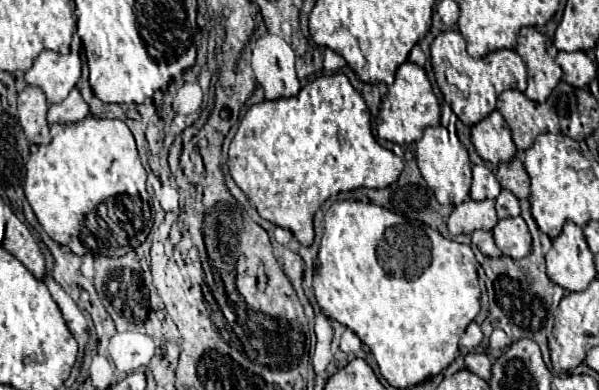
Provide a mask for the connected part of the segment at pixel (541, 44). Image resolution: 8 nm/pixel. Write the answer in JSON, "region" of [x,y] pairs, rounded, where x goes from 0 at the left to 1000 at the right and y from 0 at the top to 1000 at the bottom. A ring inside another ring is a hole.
{"region":[[[873,69],[866,79],[860,131],[870,141],[870,151],[880,167],[883,218],[876,244],[886,259],[910,264],[917,238],[937,208],[937,187],[940,187],[937,172],[927,162],[927,151],[913,136],[913,95],[890,69]]]}

